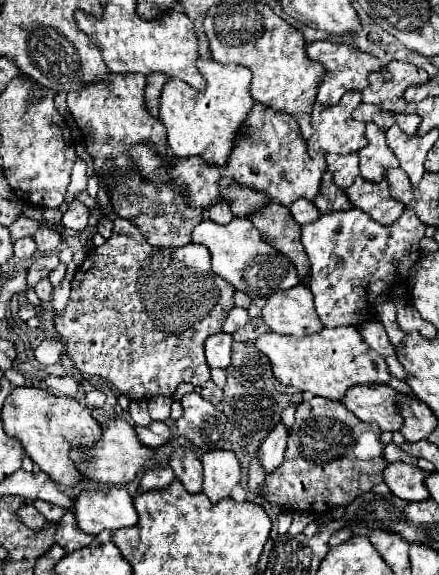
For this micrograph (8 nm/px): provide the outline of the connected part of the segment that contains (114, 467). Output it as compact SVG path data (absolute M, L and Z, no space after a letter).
M111 417L107 421L101 441L89 451L89 461L87 463L85 463L85 455L79 449L73 449L71 457L73 457L73 461L77 461L77 467L81 467L85 477L101 481L101 483L111 483L111 485L117 485L117 487L123 487L123 485L131 483L141 469L145 469L151 461L155 461L153 455L151 455L151 447L143 445L137 439L135 427L129 425L121 417Z

